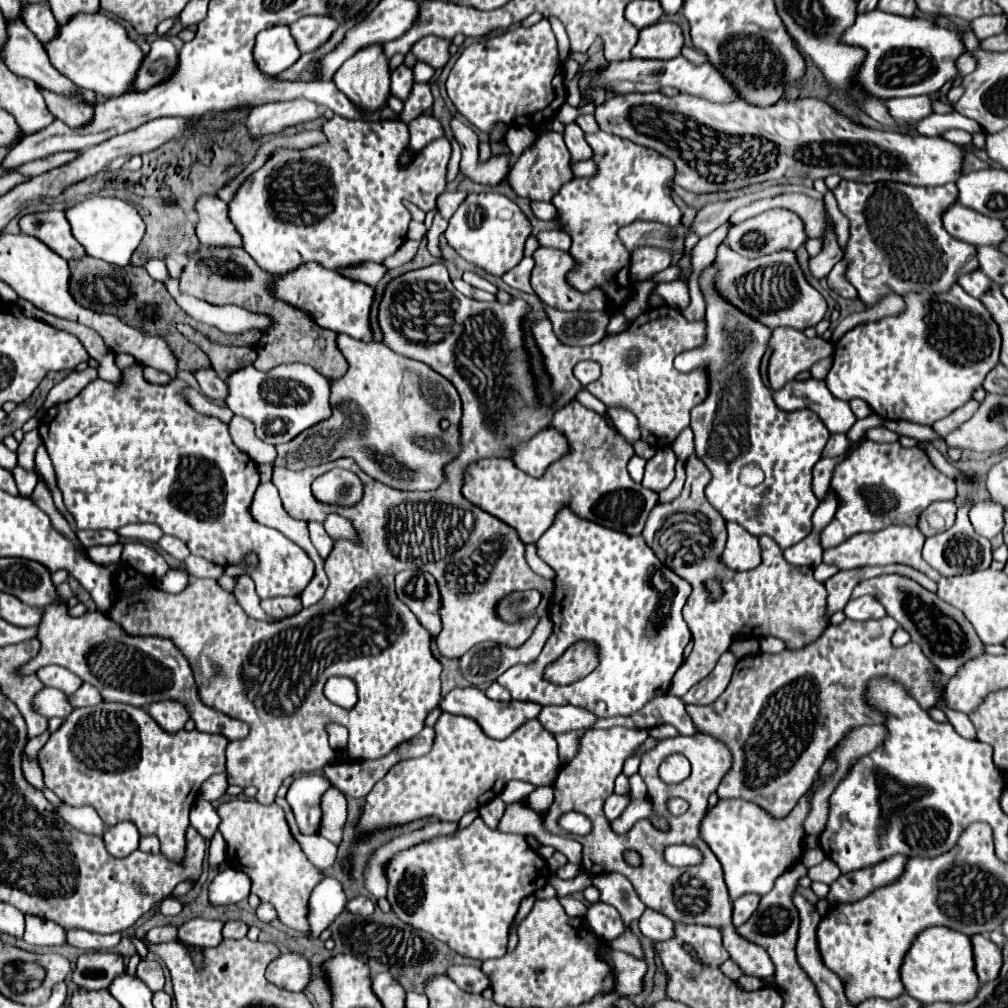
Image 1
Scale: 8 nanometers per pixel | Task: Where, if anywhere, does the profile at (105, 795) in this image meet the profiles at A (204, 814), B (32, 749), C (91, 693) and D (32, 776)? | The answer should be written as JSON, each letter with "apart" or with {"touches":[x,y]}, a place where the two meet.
{"A":{"touches":[190,810]},"B":{"touches":[42,747]},"C":{"touches":[89,706]},"D":{"touches":[42,774]}}

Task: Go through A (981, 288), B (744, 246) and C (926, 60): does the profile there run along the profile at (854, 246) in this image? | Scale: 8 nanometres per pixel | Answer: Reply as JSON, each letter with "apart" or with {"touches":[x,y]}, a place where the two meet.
{"A":{"touches":[967,274]},"B":"apart","C":"apart"}

